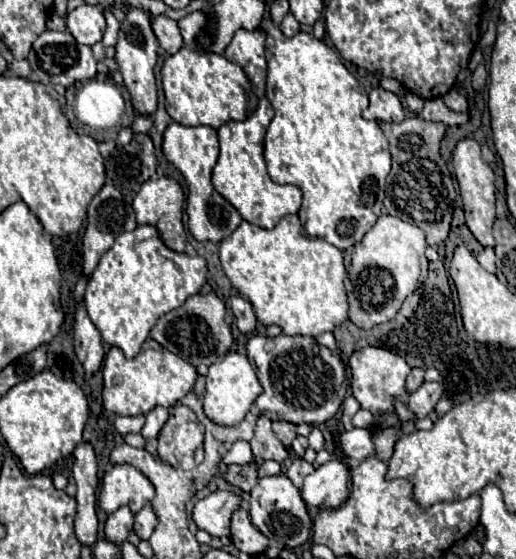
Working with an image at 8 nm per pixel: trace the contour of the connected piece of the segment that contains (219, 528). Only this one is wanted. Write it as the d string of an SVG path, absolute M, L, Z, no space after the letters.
M217 490L205 498L201 498L193 508L195 524L209 532L211 536L223 538L231 536L229 520L231 514L241 506L241 498L229 490Z

